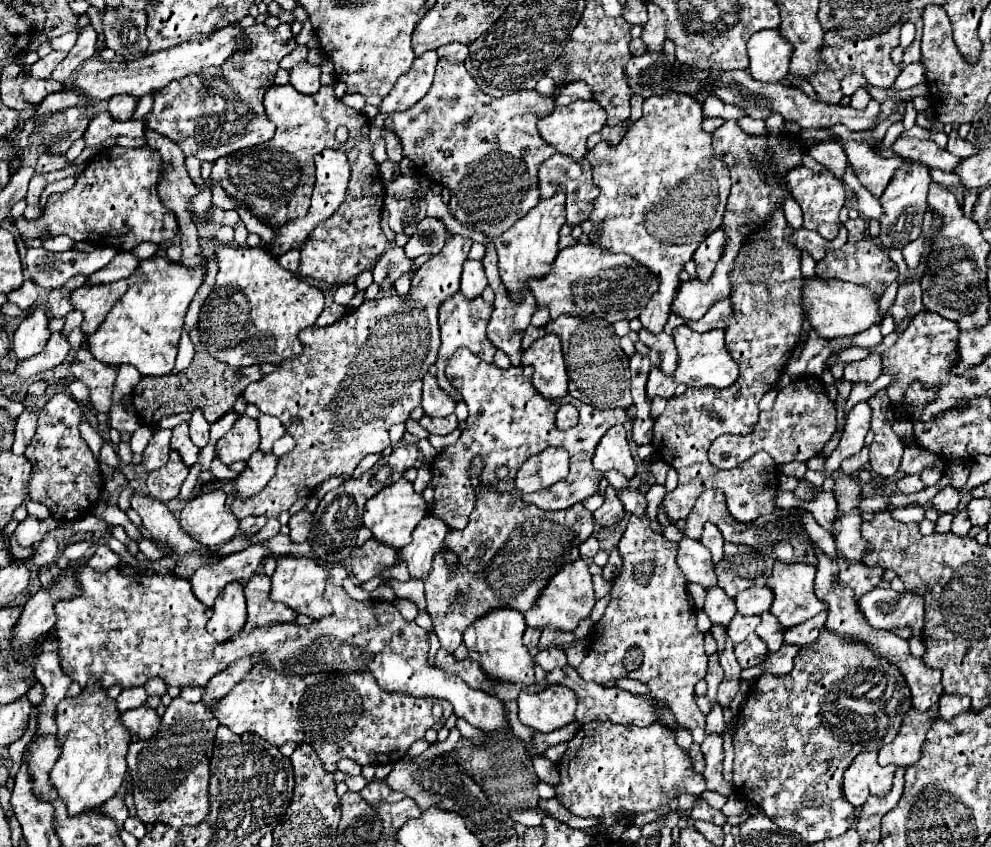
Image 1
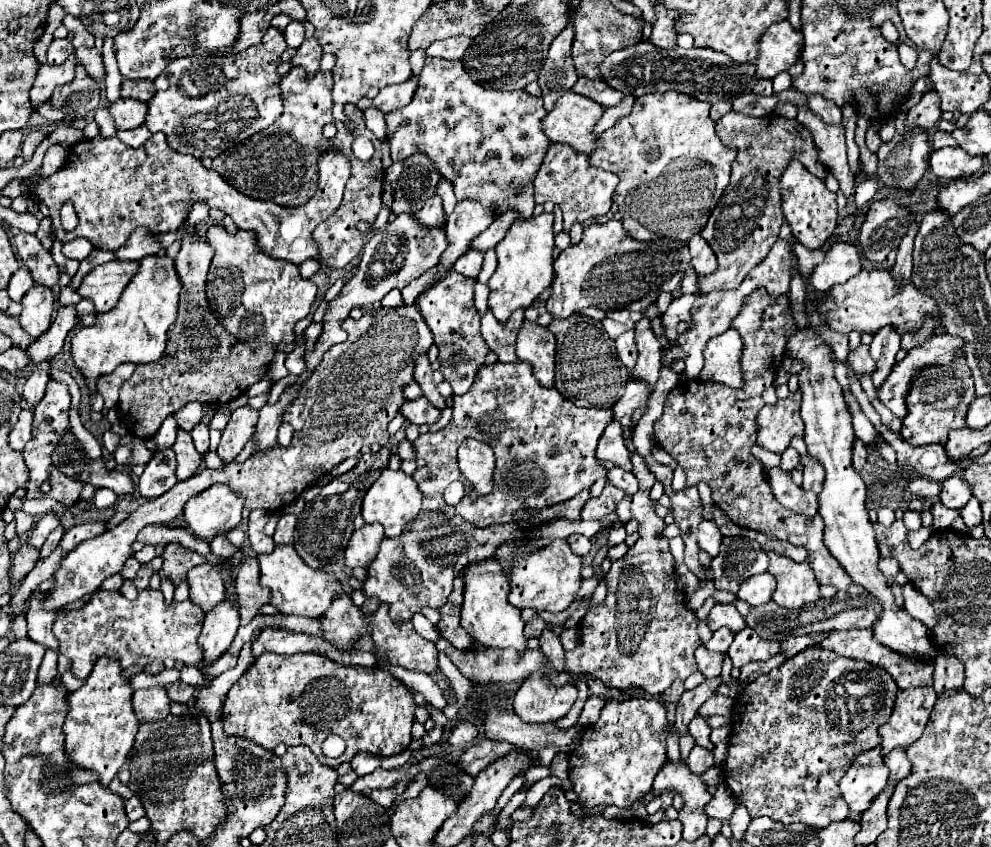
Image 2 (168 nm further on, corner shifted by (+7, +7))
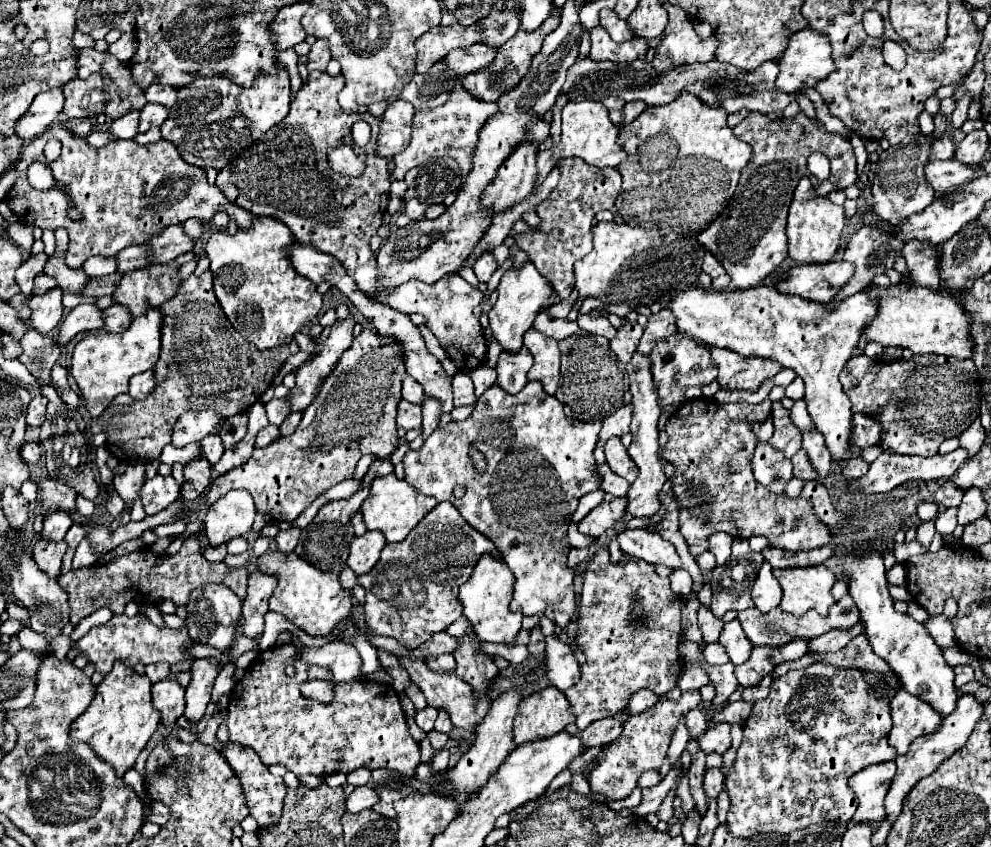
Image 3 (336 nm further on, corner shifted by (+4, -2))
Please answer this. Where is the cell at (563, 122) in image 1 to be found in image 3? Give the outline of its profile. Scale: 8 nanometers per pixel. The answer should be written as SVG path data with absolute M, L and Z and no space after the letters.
M569 101L563 109L563 133L559 145L549 149L547 153L539 153L539 159L549 159L555 165L563 157L579 157L593 167L607 167L607 165L617 167L623 161L623 157L627 157L627 153L617 143L617 137L619 137L619 127L609 119L609 111L603 107L603 103Z

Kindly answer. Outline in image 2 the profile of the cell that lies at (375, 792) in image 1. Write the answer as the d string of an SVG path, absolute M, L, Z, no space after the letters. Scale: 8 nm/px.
M404 780L404 782L398 782L394 788L386 788L386 790L372 790L372 792L364 792L368 798L372 798L374 802L378 802L380 806L384 806L384 808L388 808L388 806L392 806L392 802L394 802L394 798L398 796L398 794L402 794L404 792L404 788L408 786L408 782Z

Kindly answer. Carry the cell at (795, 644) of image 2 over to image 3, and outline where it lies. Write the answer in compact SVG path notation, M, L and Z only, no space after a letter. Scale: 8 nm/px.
M857 623L855 627L851 627L851 631L829 631L821 637L815 639L815 643L811 643L811 651L819 651L819 653L835 653L839 649L843 649L851 639L855 639L857 635L863 633L863 623Z

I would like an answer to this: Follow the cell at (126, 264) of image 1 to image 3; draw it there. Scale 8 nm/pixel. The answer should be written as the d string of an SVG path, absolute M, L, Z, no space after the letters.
M171 225L163 233L153 235L147 241L147 247L153 251L153 261L155 263L171 263L177 255L193 251L197 239L191 239L185 231L183 225Z

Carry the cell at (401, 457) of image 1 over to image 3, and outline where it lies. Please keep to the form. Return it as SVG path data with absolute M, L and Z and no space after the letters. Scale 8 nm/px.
M379 459L371 465L369 473L365 475L363 479L363 489L359 493L355 493L353 497L349 499L341 499L341 501L329 501L325 503L317 517L311 521L311 525L305 527L305 531L301 533L301 539L299 539L299 545L295 549L295 553L305 559L307 563L311 563L313 567L317 569L323 569L323 571L335 571L335 573L341 573L341 567L343 563L347 561L347 555L349 555L349 543L353 541L355 533L353 533L353 525L349 521L349 517L353 513L357 513L363 505L363 499L367 499L367 491L369 491L369 483L379 477L379 475L389 475L393 473L393 463L389 459Z

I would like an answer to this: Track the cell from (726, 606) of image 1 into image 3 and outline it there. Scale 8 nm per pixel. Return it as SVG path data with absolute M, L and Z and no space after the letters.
M733 619L731 623L725 623L721 637L719 637L719 643L727 649L727 655L729 655L733 665L741 665L751 657L753 643L745 637L741 623L737 619Z

